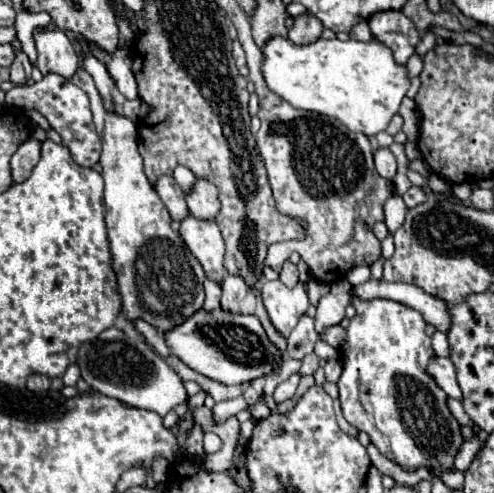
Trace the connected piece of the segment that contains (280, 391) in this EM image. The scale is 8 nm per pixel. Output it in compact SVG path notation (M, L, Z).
M294 374L294 376L290 376L288 380L280 382L280 384L276 386L276 390L274 390L274 400L280 404L280 402L292 398L292 396L294 396L294 390L296 390L296 386L298 386L298 380L300 380L300 376Z

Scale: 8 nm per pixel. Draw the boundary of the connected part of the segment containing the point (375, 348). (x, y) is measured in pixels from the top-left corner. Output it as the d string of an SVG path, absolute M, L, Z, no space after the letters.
M352 300L356 316L350 320L348 336L342 346L342 376L338 380L342 412L346 420L366 432L370 442L392 462L412 472L418 468L428 468L432 474L442 476L442 472L454 472L454 458L464 442L460 424L452 416L446 400L448 394L434 382L428 374L428 362L434 358L432 338L426 334L426 322L420 312L396 304L392 300Z

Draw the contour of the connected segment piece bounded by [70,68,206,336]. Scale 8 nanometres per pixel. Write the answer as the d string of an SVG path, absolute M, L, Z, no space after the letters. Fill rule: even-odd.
M78 70L70 82L84 88L90 98L96 130L102 138L102 176L104 176L104 206L106 232L112 254L112 270L116 274L118 294L122 300L122 314L130 320L144 320L152 324L160 336L184 324L204 304L204 270L196 258L190 256L180 234L172 230L168 210L156 196L154 186L142 170L142 156L136 142L136 124L122 114L108 116L86 70Z

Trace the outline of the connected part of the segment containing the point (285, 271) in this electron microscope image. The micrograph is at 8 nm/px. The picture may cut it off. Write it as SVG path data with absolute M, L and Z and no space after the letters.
M286 260L280 270L280 282L284 282L288 288L296 286L296 282L298 282L298 268L290 260Z

